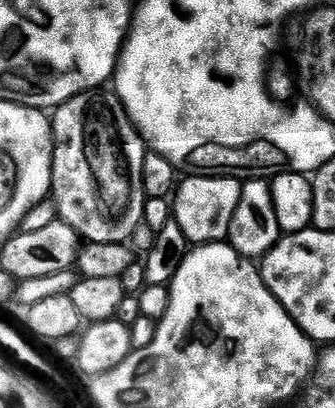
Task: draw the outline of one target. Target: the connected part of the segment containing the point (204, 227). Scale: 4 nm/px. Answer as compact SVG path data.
M190 174L172 196L172 218L194 246L221 244L229 237L232 214L240 203L243 181L234 174Z

